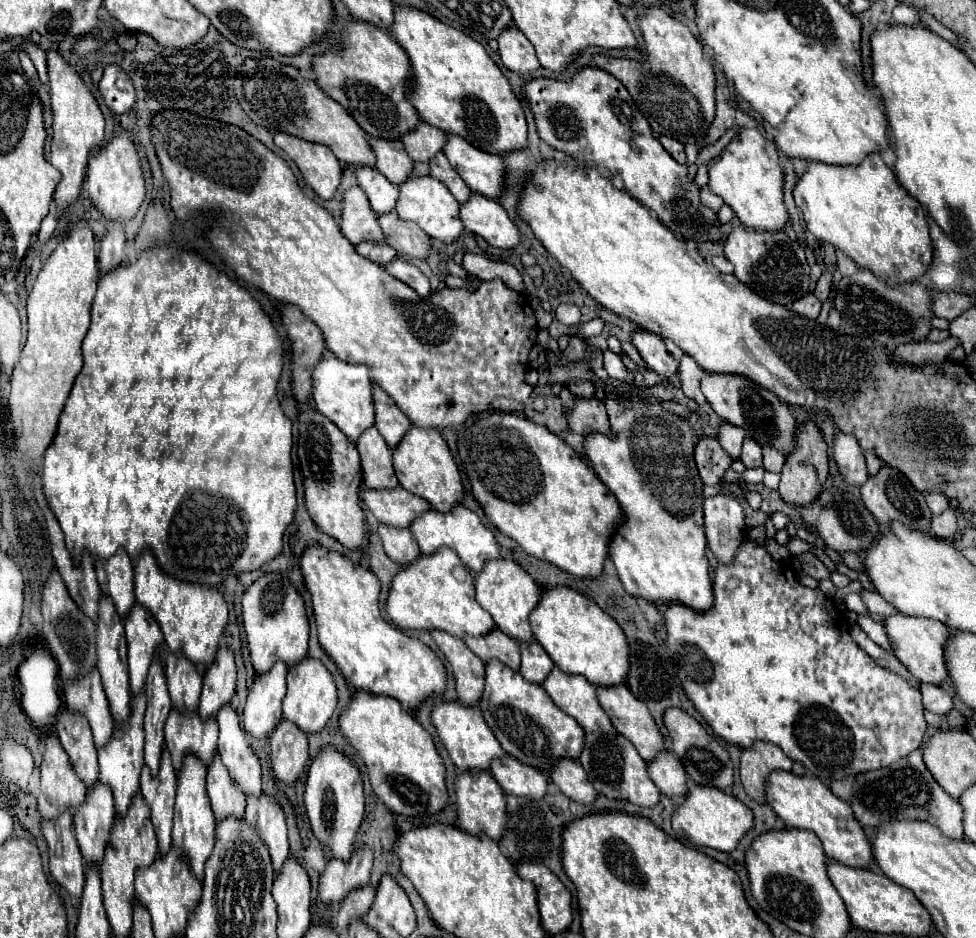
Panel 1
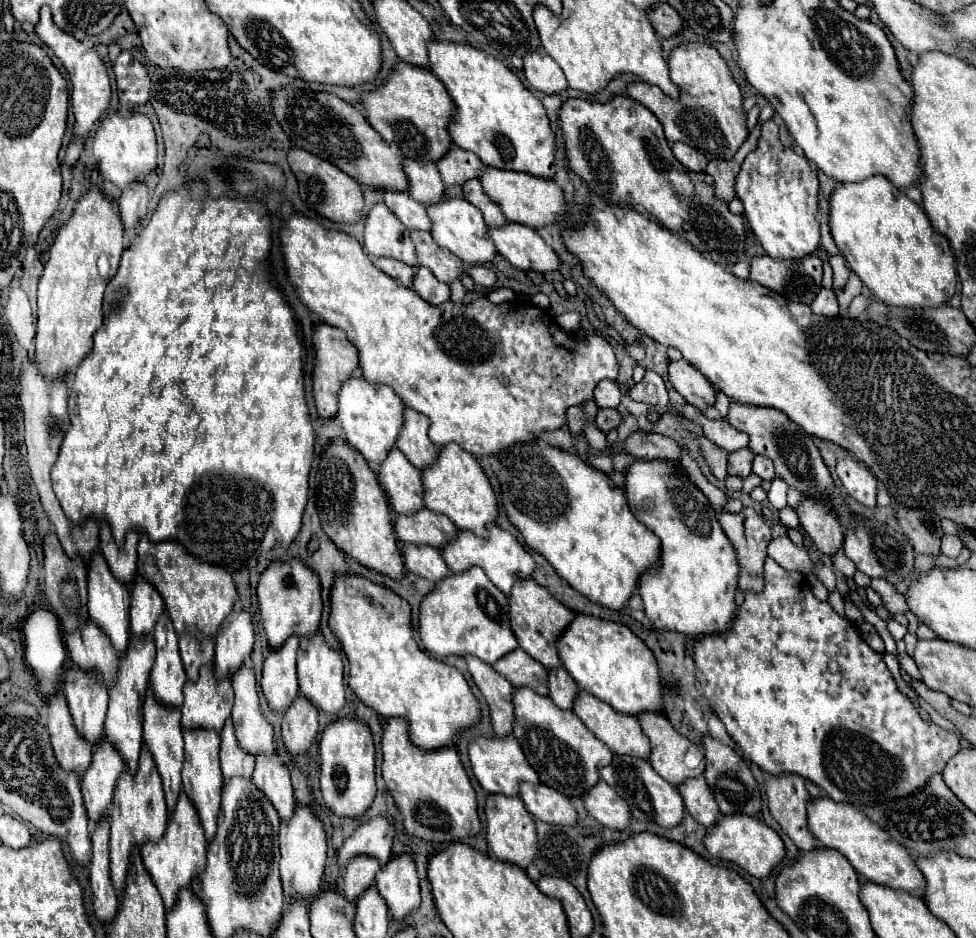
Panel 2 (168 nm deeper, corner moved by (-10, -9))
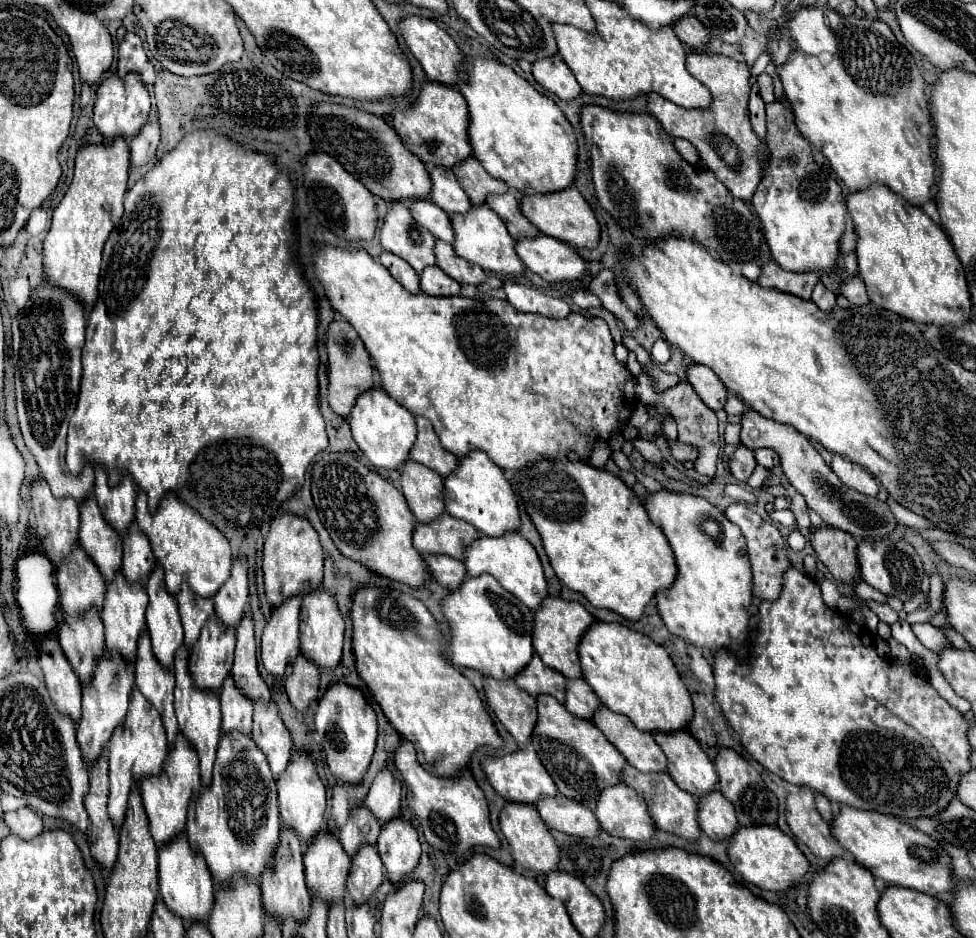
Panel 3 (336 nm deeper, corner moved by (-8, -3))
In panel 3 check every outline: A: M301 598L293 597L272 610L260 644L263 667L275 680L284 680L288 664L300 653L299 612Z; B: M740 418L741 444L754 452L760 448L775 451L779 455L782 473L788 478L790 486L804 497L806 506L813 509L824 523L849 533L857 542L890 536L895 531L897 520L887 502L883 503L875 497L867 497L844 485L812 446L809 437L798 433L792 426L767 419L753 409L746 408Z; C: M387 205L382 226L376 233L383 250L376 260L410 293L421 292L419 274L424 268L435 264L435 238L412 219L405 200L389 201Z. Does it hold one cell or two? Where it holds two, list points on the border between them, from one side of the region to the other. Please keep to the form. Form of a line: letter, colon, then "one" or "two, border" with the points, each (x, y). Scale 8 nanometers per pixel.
A: one
B: one
C: two, border (383, 251), (388, 250), (397, 254), (418, 274)

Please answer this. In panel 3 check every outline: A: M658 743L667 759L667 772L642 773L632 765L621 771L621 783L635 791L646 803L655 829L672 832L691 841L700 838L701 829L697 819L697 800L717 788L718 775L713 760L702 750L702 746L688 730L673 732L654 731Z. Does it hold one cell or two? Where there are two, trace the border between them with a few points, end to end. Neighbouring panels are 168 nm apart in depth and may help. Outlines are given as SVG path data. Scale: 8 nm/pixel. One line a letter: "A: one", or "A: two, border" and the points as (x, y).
A: two, border (667, 772), (681, 788), (697, 799)

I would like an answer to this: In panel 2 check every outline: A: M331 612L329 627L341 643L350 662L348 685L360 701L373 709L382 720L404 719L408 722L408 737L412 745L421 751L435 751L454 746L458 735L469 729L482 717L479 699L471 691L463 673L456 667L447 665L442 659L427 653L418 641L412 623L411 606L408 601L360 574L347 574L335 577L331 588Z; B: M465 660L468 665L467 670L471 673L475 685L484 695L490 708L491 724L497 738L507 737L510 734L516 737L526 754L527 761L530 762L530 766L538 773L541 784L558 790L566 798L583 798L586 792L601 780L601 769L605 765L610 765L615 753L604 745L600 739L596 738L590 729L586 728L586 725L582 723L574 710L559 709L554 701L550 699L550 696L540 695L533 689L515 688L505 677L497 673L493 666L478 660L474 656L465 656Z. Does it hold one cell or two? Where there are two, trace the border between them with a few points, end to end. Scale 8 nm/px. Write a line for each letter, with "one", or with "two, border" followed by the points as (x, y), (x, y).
A: one
B: two, border (515, 688), (512, 693), (513, 733)

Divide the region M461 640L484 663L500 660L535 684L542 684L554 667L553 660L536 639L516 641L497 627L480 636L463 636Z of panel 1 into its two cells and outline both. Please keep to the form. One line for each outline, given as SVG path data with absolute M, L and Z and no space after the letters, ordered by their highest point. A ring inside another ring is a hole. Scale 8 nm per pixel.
M495 627L480 636L463 636L461 640L484 663L496 659L519 671L521 657L518 641L504 634L500 628Z
M536 639L529 641L518 641L520 648L520 675L525 680L542 684L543 680L548 677L548 673L554 667L554 662L544 647Z

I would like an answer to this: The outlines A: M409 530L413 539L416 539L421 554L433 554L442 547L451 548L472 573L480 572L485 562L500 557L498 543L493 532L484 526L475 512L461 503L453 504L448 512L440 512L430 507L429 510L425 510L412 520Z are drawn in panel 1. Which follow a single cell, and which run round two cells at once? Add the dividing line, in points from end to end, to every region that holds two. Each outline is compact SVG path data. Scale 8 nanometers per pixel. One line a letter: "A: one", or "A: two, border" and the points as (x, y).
A: one

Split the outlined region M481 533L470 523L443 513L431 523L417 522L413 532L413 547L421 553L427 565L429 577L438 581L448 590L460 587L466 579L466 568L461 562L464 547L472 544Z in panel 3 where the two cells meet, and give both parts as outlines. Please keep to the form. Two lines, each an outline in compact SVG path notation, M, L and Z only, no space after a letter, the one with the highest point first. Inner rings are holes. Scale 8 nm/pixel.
M445 512L431 523L416 523L413 547L421 556L446 555L461 560L464 547L472 544L480 534L470 523Z
M432 554L423 556L423 559L427 565L429 577L444 585L448 590L460 587L462 581L466 579L466 568L461 560Z

